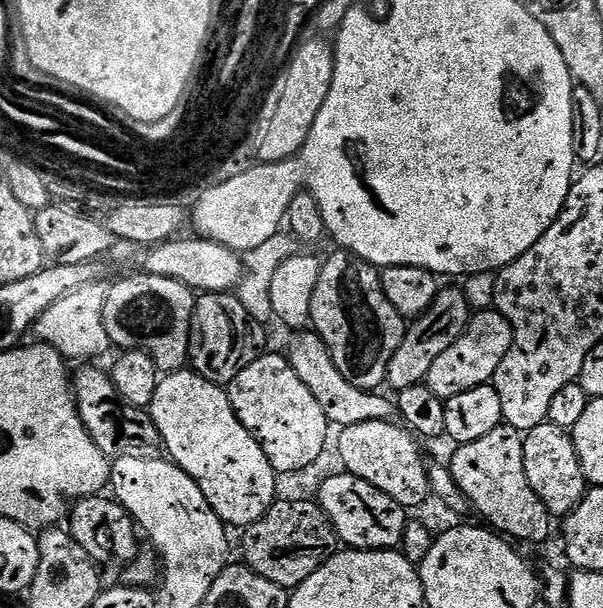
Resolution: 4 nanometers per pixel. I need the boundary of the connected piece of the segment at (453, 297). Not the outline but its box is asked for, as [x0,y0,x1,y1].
[386,286,473,392]

